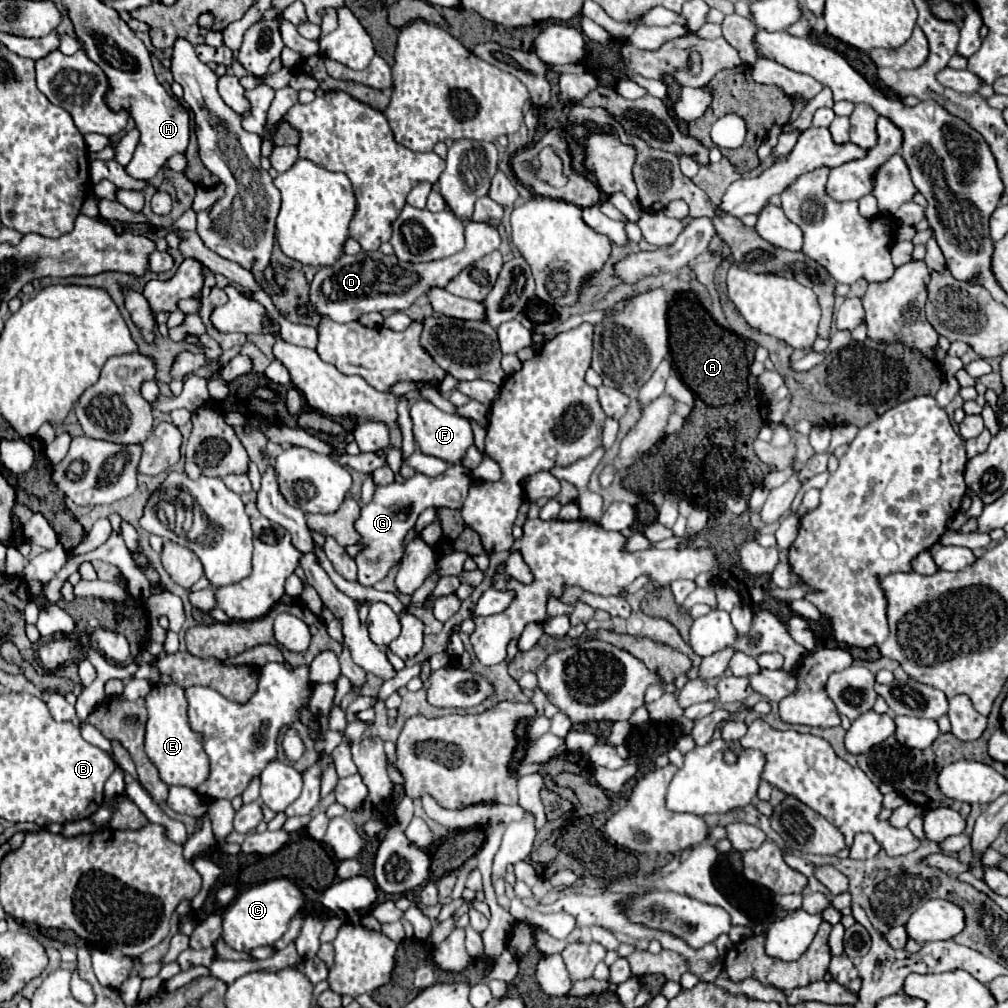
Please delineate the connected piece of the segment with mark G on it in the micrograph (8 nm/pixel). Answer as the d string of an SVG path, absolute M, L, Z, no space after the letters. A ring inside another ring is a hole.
M454 464L444 474L438 476L416 474L414 478L408 478L404 484L392 482L388 486L378 486L372 502L362 506L360 518L356 520L356 530L362 536L360 542L366 542L366 550L362 550L362 554L358 554L356 558L358 584L374 586L378 580L382 580L388 574L388 570L402 558L404 536L416 524L418 514L430 506L452 510L462 508L470 484L472 484L472 472L466 466Z

